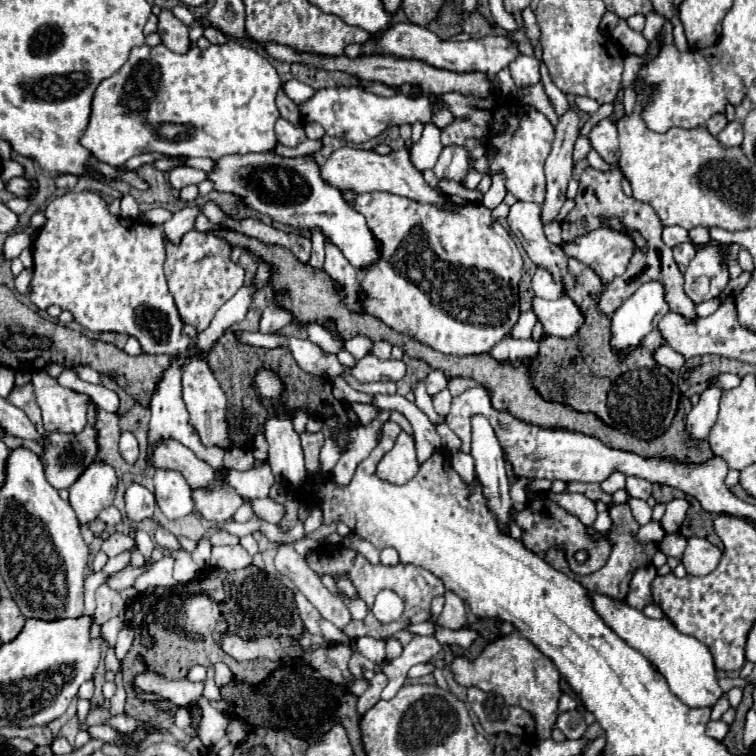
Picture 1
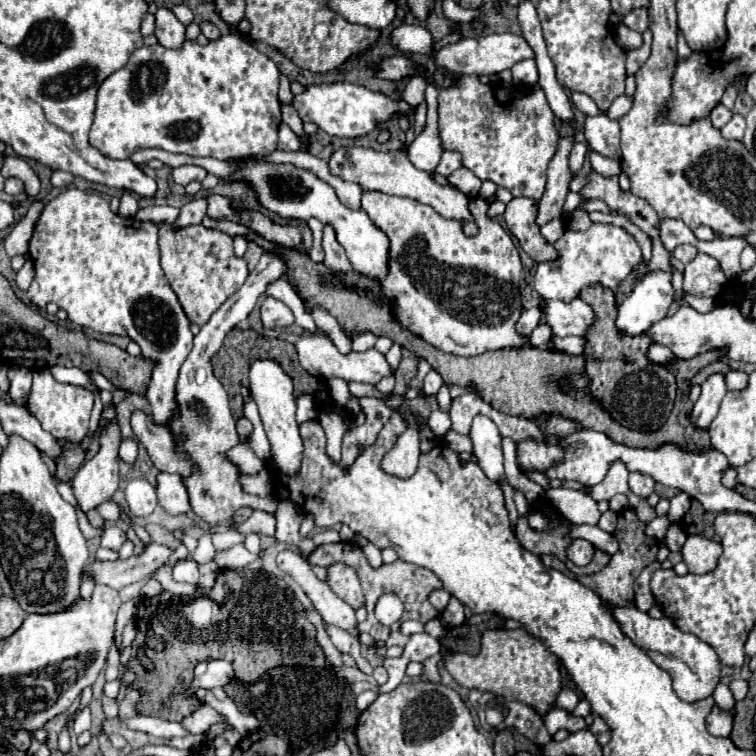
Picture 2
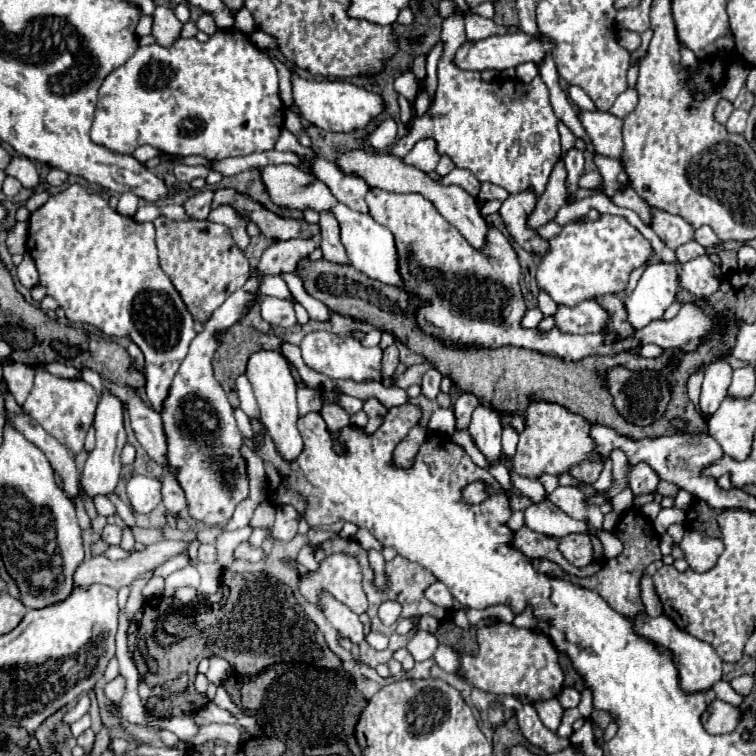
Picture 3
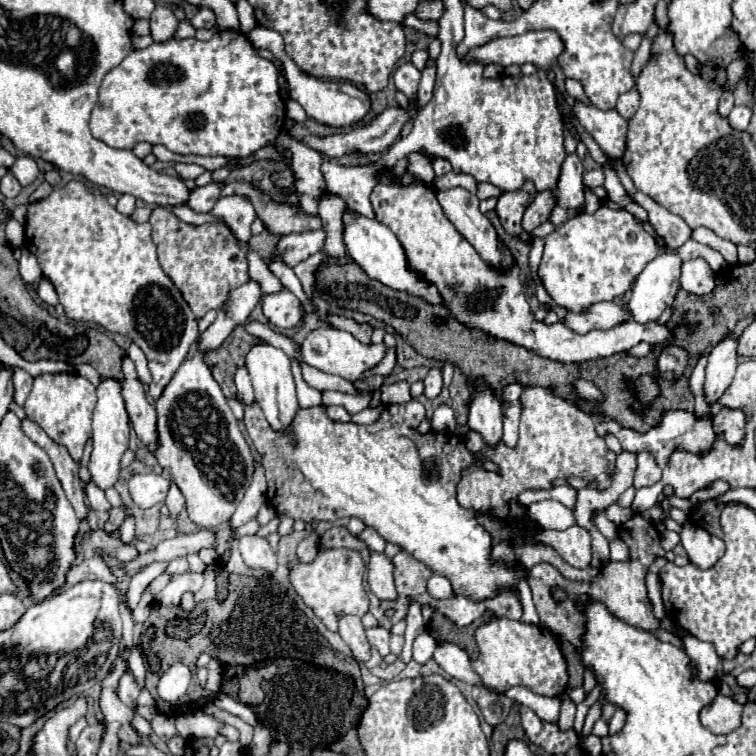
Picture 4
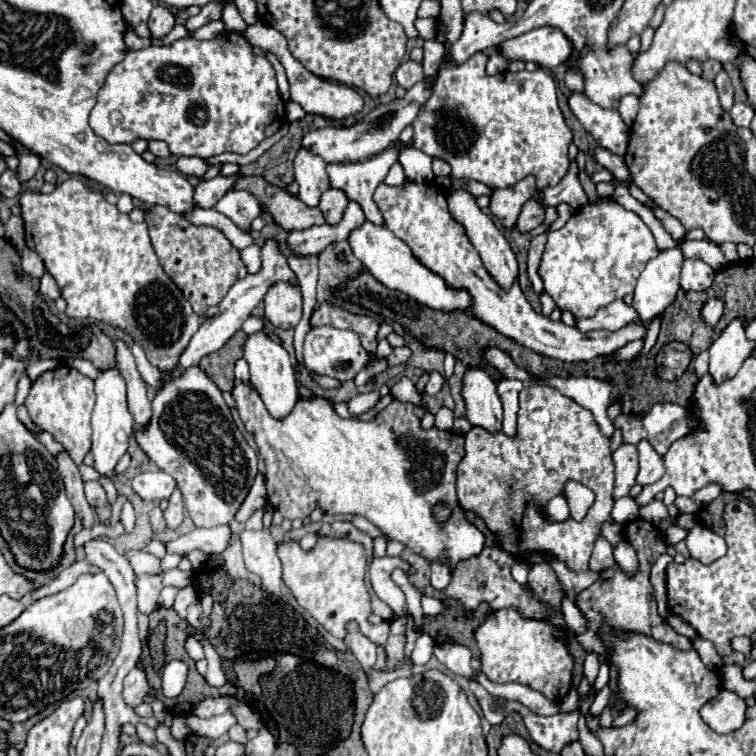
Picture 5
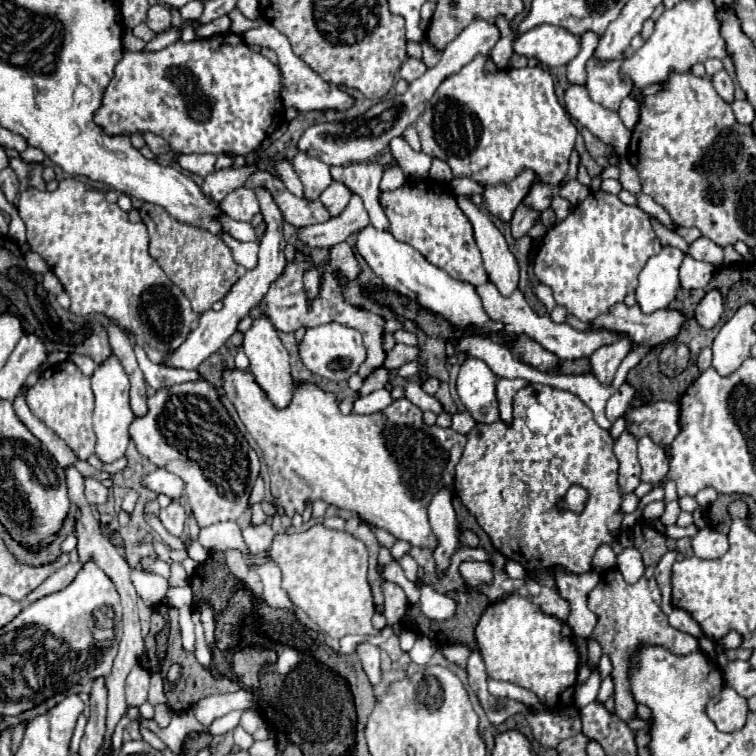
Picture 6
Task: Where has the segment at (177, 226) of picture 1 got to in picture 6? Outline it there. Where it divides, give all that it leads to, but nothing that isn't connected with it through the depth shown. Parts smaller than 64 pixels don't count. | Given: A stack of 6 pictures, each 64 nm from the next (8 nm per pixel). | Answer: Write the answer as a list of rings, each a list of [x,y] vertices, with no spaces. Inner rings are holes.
[[[242,166],[242,168],[224,168],[220,172],[212,172],[204,178],[204,184],[200,186],[202,194],[208,196],[212,202],[220,202],[228,192],[240,188],[244,180],[254,172],[254,166]]]

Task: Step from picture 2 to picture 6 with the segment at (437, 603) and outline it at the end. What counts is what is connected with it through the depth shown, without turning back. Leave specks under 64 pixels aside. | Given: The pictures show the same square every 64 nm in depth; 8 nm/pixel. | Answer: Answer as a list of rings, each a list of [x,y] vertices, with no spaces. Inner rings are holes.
[[[442,488],[434,498],[428,508],[430,524],[434,534],[438,536],[438,548],[434,550],[434,560],[436,560],[436,570],[438,578],[444,576],[444,572],[450,566],[450,558],[456,550],[456,514],[452,508],[452,492],[450,488]]]

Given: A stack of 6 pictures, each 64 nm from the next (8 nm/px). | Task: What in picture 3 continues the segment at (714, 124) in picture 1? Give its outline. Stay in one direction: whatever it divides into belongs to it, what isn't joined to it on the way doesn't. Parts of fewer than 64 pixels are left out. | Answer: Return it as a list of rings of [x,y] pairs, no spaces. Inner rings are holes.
[[[720,100],[718,106],[716,106],[716,110],[714,110],[714,118],[716,118],[716,122],[726,124],[726,120],[728,120],[730,114],[732,114],[732,110],[734,110],[734,106],[732,106],[728,100]]]

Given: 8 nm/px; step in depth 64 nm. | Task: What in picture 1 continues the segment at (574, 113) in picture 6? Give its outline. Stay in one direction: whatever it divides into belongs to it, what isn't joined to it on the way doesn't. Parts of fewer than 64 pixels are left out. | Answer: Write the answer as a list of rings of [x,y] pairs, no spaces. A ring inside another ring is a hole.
[[[602,120],[592,132],[590,132],[590,142],[592,148],[608,162],[608,164],[616,164],[620,158],[618,152],[618,132],[616,126],[612,124],[612,120]]]

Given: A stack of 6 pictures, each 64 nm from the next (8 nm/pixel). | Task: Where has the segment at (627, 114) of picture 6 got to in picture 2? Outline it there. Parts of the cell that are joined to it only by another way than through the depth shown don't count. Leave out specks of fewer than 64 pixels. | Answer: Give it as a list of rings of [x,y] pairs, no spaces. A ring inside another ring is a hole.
[[[622,94],[622,96],[618,96],[618,98],[612,102],[612,106],[608,108],[606,116],[612,118],[612,120],[620,120],[624,114],[630,112],[630,108],[632,108],[632,98],[628,98],[628,96]]]

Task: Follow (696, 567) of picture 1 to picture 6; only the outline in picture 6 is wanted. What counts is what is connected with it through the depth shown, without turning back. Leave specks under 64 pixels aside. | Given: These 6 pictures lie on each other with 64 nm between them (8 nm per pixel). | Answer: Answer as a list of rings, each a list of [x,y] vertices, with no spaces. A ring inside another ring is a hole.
[[[706,526],[706,528],[700,528],[698,534],[692,538],[692,550],[694,550],[694,556],[702,560],[716,560],[726,554],[728,538],[716,532],[714,528]]]

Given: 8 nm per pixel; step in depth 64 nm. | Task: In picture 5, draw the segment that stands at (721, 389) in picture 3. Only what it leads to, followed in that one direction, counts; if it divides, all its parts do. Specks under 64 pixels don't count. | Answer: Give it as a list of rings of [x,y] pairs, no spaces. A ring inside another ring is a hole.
[[[732,320],[720,334],[720,338],[710,346],[710,364],[708,374],[714,384],[722,384],[736,376],[742,362],[752,354],[752,344],[744,336],[746,328],[740,320]]]

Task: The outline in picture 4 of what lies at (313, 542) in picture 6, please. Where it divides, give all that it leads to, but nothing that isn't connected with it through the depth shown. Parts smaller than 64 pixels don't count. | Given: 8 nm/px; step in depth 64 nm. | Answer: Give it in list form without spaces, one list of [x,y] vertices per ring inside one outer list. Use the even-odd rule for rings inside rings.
[[[330,548],[328,552],[318,552],[316,560],[310,564],[294,562],[290,566],[290,584],[298,596],[314,610],[314,614],[324,622],[326,628],[336,630],[336,612],[348,612],[354,616],[364,616],[368,612],[368,594],[362,586],[364,582],[364,562],[360,552],[348,548]],[[376,626],[376,628],[368,630],[368,640],[370,640],[370,644],[376,646],[376,650],[380,650],[382,656],[386,656],[386,654],[390,652],[390,650],[388,650],[388,638],[390,638],[390,632],[388,632],[386,628]]]

